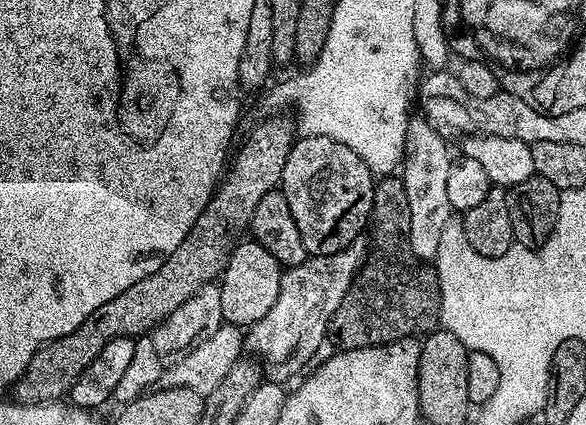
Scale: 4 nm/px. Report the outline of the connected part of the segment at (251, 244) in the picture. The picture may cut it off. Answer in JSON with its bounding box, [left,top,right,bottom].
[218,239,282,327]

